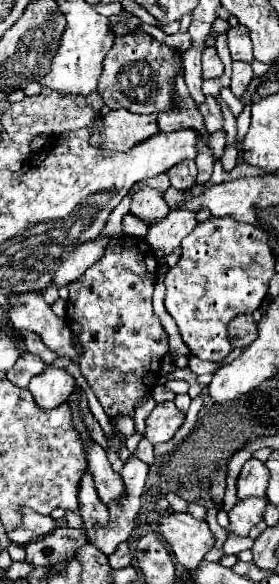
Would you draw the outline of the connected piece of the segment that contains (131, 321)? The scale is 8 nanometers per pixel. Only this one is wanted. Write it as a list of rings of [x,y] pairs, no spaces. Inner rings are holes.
[[[119,236],[109,242],[105,254],[97,260],[97,264],[89,266],[85,274],[69,284],[67,298],[67,324],[75,336],[75,342],[83,348],[79,368],[89,386],[93,388],[97,400],[101,402],[107,416],[127,414],[133,416],[135,404],[149,396],[155,380],[159,378],[161,358],[169,350],[167,332],[161,326],[161,320],[153,312],[151,296],[157,280],[157,258],[155,250],[147,244],[145,238]]]

